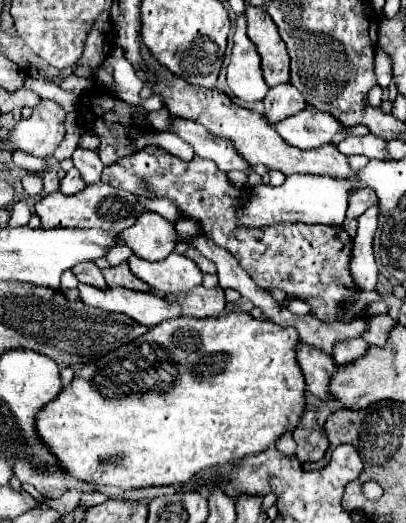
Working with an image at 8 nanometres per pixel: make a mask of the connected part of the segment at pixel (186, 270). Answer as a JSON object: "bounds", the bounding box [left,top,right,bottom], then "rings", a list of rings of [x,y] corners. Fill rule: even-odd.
{"bounds":[128,252,202,294],"rings":[[[176,252],[160,262],[146,262],[138,256],[130,256],[128,264],[140,280],[162,294],[180,294],[202,284],[202,272],[198,272],[196,264]]]}

